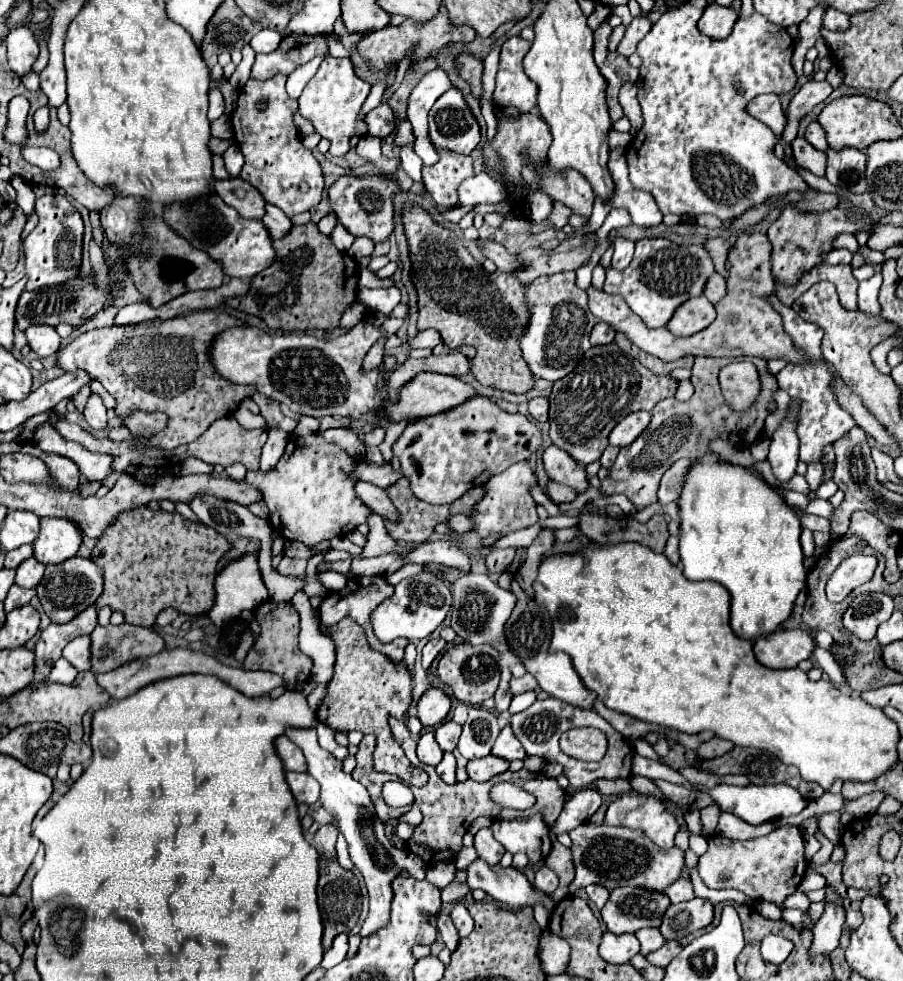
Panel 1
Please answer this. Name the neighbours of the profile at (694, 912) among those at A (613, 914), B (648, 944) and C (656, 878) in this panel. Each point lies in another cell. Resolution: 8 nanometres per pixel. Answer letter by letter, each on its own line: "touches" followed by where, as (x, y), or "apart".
A: touches (663, 915)
B: touches (662, 934)
C: apart

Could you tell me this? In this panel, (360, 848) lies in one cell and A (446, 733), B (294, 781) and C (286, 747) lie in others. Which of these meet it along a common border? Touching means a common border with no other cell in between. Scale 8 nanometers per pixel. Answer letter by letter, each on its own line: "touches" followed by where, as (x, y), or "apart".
A: apart
B: touches (317, 782)
C: touches (299, 748)

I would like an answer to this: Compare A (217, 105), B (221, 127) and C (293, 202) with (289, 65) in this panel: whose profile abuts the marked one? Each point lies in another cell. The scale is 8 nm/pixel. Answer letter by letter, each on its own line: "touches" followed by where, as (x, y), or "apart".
A: apart
B: apart
C: touches (269, 78)

